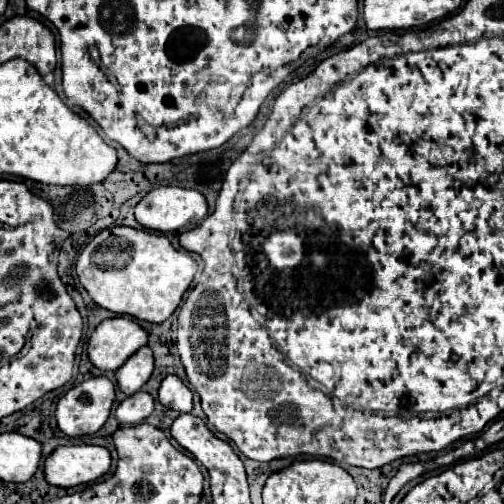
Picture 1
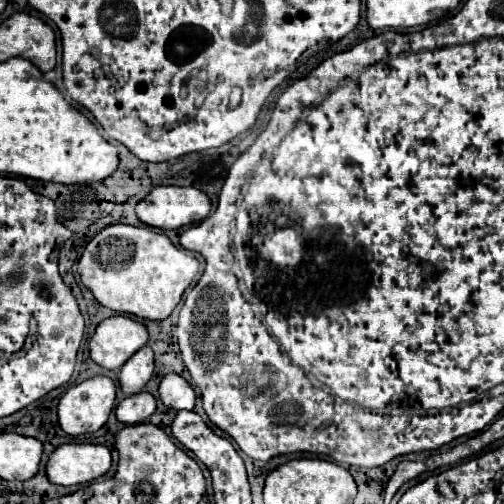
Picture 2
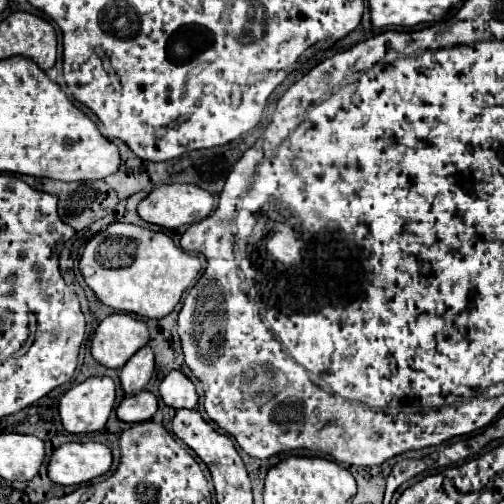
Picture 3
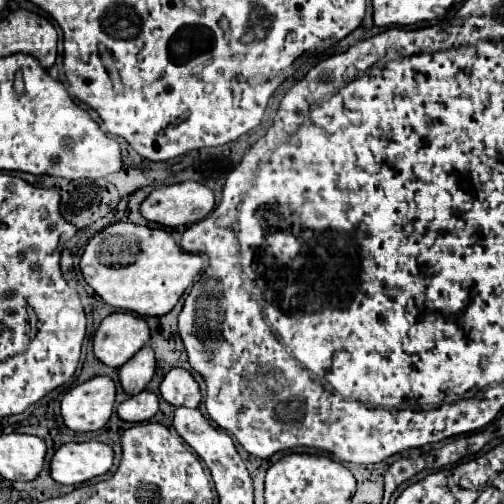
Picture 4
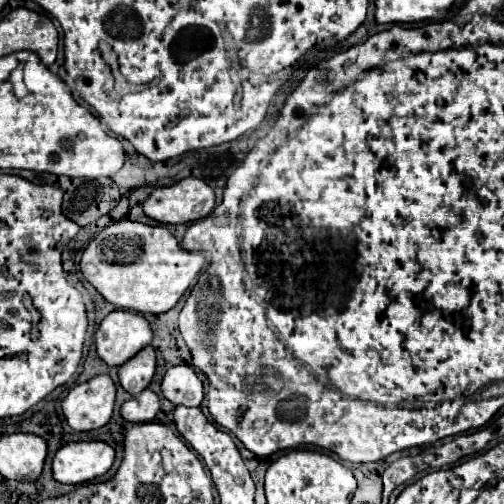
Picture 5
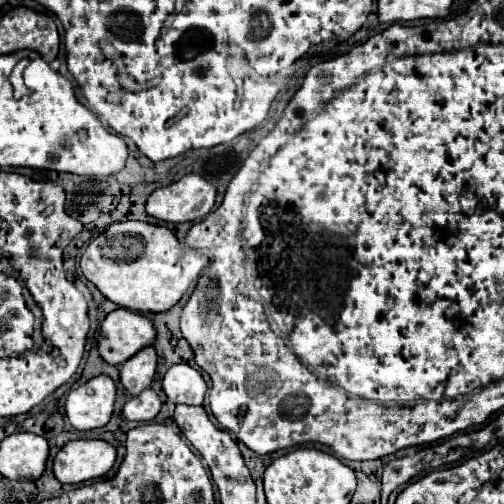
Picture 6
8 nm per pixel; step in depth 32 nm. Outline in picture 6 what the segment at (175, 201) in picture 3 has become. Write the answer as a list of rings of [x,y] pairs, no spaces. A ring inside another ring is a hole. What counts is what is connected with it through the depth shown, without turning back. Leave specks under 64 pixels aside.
[[[186,174],[178,182],[158,188],[146,200],[146,212],[162,222],[194,222],[210,214],[216,188],[202,176]]]

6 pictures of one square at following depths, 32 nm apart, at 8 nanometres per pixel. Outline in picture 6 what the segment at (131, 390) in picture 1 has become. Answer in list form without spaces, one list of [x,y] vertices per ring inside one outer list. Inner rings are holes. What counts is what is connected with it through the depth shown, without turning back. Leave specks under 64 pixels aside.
[[[146,346],[136,356],[120,364],[120,382],[132,394],[138,396],[142,390],[150,388],[150,382],[156,374],[156,350],[154,346]]]

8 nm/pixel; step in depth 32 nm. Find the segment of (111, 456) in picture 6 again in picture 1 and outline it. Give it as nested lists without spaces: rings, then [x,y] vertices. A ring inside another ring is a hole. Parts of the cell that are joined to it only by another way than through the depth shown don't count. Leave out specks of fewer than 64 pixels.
[[[68,444],[56,448],[44,462],[46,482],[72,488],[98,480],[110,470],[110,452],[102,446]]]

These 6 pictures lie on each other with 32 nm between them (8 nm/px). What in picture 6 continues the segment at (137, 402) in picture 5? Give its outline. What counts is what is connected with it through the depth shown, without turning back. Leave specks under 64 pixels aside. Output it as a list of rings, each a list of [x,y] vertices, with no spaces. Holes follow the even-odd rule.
[[[148,388],[124,404],[122,416],[132,422],[150,422],[160,412],[160,406],[162,406],[162,402],[160,402],[158,394],[152,388]]]

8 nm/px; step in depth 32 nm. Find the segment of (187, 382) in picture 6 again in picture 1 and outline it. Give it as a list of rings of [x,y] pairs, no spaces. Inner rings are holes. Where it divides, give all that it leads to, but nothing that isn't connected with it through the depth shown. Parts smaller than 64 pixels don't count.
[[[170,374],[162,380],[158,400],[168,410],[176,410],[176,412],[192,410],[192,390],[174,374]]]

